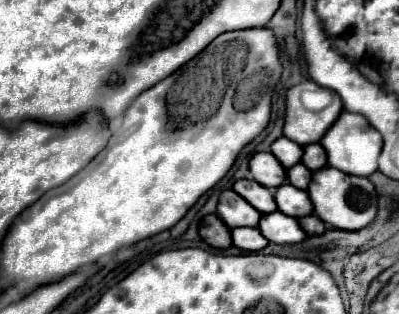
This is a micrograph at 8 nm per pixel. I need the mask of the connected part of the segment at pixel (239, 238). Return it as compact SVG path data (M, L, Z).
M239 227L233 229L231 235L233 235L233 245L243 251L261 251L269 243L257 227Z

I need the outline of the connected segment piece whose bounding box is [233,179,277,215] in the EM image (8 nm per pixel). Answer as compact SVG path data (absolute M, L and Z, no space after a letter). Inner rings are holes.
M241 179L233 185L233 191L239 193L245 201L249 201L257 211L265 213L273 213L277 211L277 203L273 199L273 191L255 183L253 179Z

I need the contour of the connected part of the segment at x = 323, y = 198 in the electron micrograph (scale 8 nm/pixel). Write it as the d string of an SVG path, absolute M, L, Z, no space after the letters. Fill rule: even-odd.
M323 167L321 171L313 173L311 185L307 189L313 205L315 205L315 215L333 229L345 229L345 231L359 231L375 219L377 211L377 201L379 195L375 191L375 185L367 177L357 177L357 175L345 175L343 171L337 171L333 167Z

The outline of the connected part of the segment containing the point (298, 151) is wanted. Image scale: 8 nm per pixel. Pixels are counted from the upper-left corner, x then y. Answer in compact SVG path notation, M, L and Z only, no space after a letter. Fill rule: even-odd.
M281 137L277 139L273 145L271 145L271 153L281 161L281 165L285 169L291 169L295 163L301 163L303 159L303 149L301 145L297 145L295 141L287 139L287 137Z

